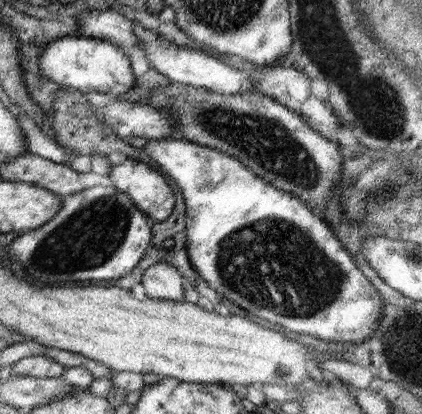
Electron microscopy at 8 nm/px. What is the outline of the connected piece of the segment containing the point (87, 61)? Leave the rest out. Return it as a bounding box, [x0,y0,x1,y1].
[37,34,136,95]

